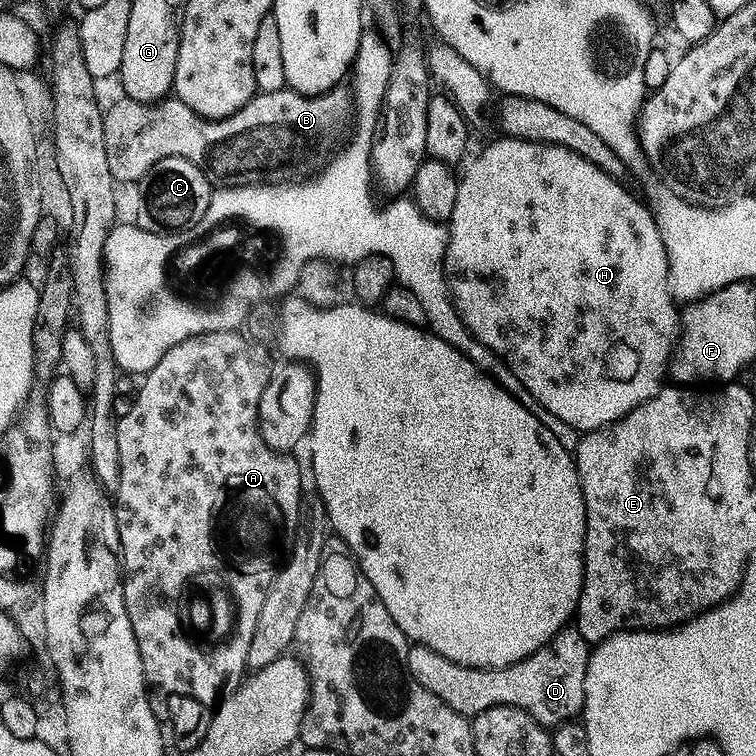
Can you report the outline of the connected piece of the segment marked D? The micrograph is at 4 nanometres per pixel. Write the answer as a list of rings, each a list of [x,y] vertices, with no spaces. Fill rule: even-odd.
[[[565,626],[560,629],[560,633],[550,642],[546,642],[534,654],[514,662],[510,666],[501,668],[471,668],[450,662],[450,658],[442,658],[434,650],[430,650],[421,644],[412,644],[408,650],[406,666],[408,672],[418,682],[418,686],[426,686],[430,694],[442,698],[450,710],[458,710],[458,714],[466,717],[474,717],[482,714],[482,710],[490,710],[490,706],[514,706],[526,710],[537,722],[543,724],[545,728],[551,730],[557,724],[571,721],[579,717],[584,711],[584,683],[586,682],[586,670],[588,669],[588,657],[590,655],[590,646],[582,638],[582,634],[576,632],[575,627]]]

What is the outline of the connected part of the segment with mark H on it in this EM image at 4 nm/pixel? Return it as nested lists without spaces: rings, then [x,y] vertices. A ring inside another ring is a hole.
[[[511,138],[501,139],[502,140],[494,141],[493,144],[486,145],[472,161],[470,161],[471,159],[467,161],[467,164],[469,163],[468,169],[465,170],[464,176],[462,172],[462,175],[459,177],[458,202],[454,202],[452,218],[447,221],[446,224],[448,229],[447,259],[450,261],[450,280],[452,295],[456,301],[456,308],[460,312],[462,322],[471,330],[474,338],[478,338],[478,342],[482,342],[482,346],[486,346],[499,360],[504,361],[508,369],[516,375],[522,387],[525,388],[542,407],[550,410],[550,414],[554,414],[554,418],[562,418],[562,422],[566,422],[566,426],[576,429],[577,433],[592,432],[595,428],[604,428],[607,424],[613,424],[614,421],[620,420],[627,412],[634,410],[642,402],[650,399],[655,392],[660,391],[662,385],[665,383],[668,362],[672,359],[672,349],[676,347],[676,337],[680,330],[680,312],[678,311],[678,301],[672,294],[672,279],[668,276],[668,259],[666,258],[664,243],[660,237],[656,220],[652,217],[651,207],[635,200],[635,198],[620,185],[621,181],[617,179],[617,177],[606,174],[601,168],[594,166],[594,162],[586,162],[586,158],[574,154],[574,150],[566,150],[557,144],[539,144],[538,142],[530,142],[529,140],[513,140]]]

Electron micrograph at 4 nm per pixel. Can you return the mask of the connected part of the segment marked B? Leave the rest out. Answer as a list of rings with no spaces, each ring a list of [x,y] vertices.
[[[287,86],[273,92],[257,91],[252,100],[242,106],[242,110],[221,120],[208,120],[202,114],[194,114],[190,106],[175,98],[165,98],[151,104],[143,104],[125,95],[119,99],[109,108],[107,105],[103,114],[106,163],[110,166],[113,179],[122,183],[143,180],[154,162],[175,156],[186,158],[186,162],[194,162],[198,170],[205,172],[209,180],[220,186],[296,182],[311,177],[328,163],[333,153],[341,147],[354,120],[354,101],[351,87],[348,86],[337,86],[317,96],[303,96]]]

